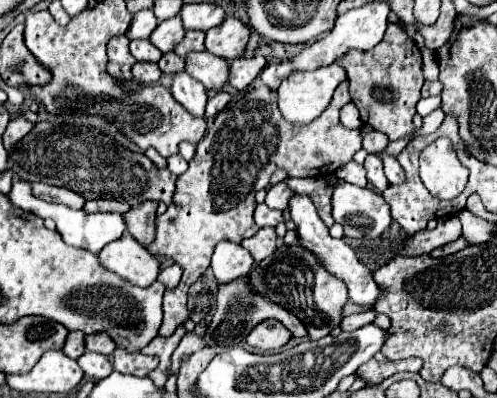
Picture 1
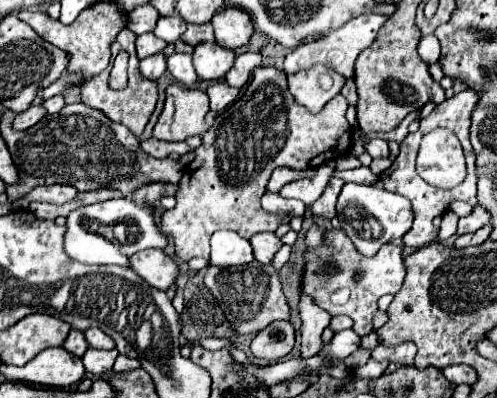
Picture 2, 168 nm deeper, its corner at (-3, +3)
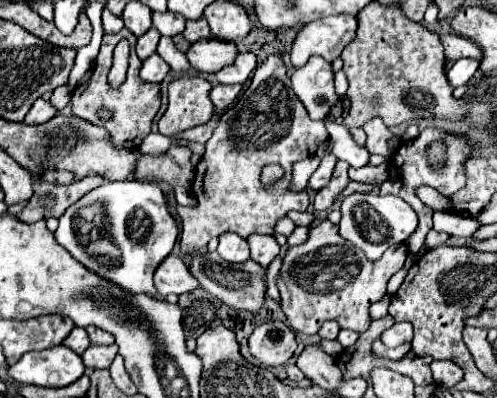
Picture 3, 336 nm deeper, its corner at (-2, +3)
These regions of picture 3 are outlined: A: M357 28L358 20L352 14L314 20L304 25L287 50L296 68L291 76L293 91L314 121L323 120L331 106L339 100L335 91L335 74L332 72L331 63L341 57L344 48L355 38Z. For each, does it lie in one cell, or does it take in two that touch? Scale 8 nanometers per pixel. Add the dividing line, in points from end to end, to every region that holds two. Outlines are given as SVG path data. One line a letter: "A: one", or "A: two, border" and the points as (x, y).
A: two, border (331, 62), (314, 54), (296, 69)

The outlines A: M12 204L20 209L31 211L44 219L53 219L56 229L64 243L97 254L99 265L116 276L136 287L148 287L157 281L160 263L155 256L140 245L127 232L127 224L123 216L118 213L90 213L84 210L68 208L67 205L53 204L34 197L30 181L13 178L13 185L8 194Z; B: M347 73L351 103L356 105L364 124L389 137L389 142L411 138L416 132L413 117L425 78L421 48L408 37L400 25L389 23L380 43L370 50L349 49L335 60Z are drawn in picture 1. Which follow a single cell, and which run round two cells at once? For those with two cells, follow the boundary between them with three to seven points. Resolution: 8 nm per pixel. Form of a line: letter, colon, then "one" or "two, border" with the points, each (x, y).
A: two, border (126, 232), (108, 242), (96, 253)
B: one

